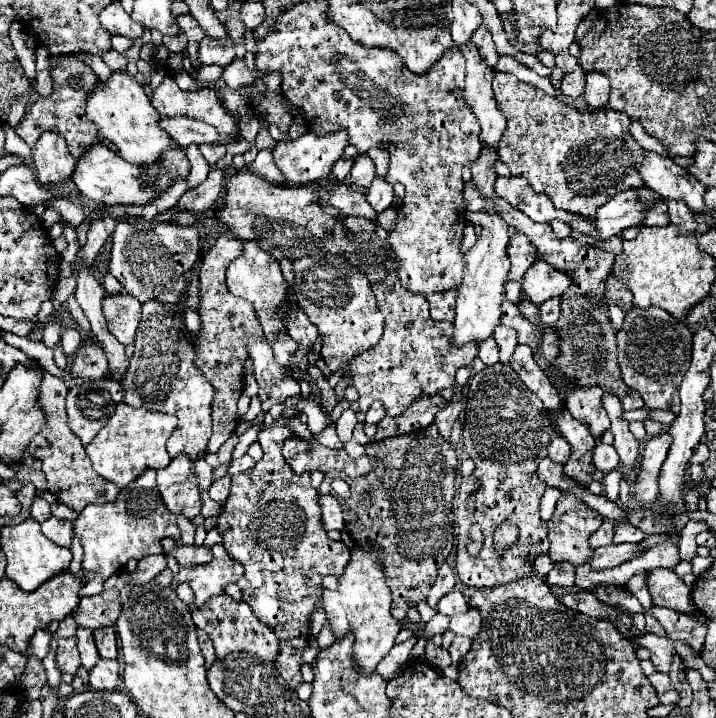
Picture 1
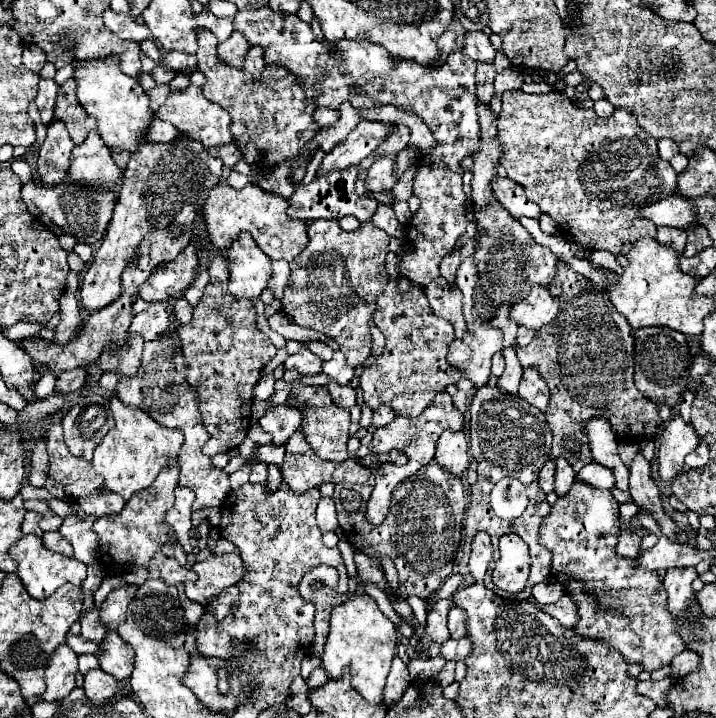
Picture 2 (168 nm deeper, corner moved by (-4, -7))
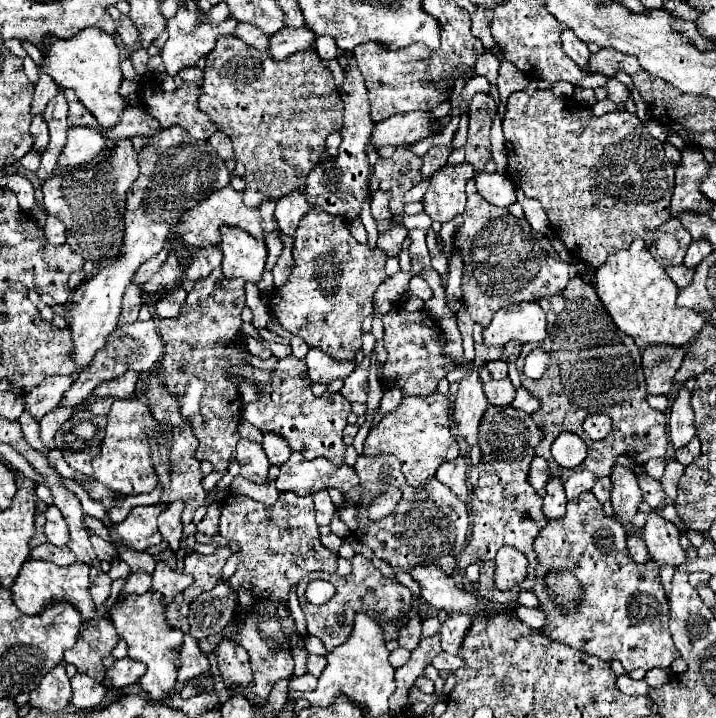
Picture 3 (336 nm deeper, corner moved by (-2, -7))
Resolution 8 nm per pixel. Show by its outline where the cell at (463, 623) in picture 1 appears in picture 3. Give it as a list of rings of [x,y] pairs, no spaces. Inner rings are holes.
[[[441,652],[435,656],[433,660],[433,666],[437,670],[445,670],[445,672],[455,672],[457,668],[465,666],[465,660],[459,658],[459,656],[453,656],[453,654],[447,654],[447,652]]]

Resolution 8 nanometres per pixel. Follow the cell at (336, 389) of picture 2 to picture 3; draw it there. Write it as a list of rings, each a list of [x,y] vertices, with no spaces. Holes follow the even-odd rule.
[[[365,358],[351,374],[345,378],[343,388],[339,390],[343,398],[349,402],[365,402],[367,400],[367,372],[369,370],[369,358]]]

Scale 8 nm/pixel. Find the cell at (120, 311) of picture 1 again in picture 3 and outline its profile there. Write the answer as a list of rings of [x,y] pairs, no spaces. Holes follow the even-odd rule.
[[[129,370],[129,372],[125,372],[125,374],[123,374],[123,376],[119,376],[119,378],[113,378],[113,380],[101,382],[101,384],[99,384],[99,386],[93,390],[93,394],[95,394],[95,396],[129,398],[129,396],[135,392],[137,378],[139,378],[139,372]]]

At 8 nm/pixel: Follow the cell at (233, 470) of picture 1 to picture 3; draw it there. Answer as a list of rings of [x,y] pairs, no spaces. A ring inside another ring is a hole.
[[[251,440],[237,442],[237,460],[241,464],[241,476],[251,482],[265,482],[269,474],[269,458],[265,456],[263,448]]]

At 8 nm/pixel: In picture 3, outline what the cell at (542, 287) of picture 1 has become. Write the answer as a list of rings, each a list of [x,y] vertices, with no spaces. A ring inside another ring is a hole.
[[[519,302],[501,308],[483,332],[485,346],[505,346],[511,338],[519,342],[541,342],[545,332],[545,312],[539,302]]]

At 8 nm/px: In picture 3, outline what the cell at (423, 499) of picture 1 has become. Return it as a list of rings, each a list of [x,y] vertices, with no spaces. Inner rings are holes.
[[[431,478],[429,484],[421,488],[403,488],[403,496],[395,510],[377,522],[369,518],[367,510],[369,506],[365,502],[361,506],[349,502],[337,508],[337,516],[349,526],[351,536],[367,544],[377,558],[383,558],[405,572],[411,572],[415,566],[437,566],[445,574],[455,570],[457,556],[465,546],[469,532],[469,512],[445,484],[437,482],[437,478]]]

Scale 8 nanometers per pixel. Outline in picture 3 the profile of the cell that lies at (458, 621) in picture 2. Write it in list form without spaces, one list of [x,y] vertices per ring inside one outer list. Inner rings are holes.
[[[451,614],[441,626],[441,648],[449,654],[457,654],[461,640],[471,624],[471,618],[465,614]]]

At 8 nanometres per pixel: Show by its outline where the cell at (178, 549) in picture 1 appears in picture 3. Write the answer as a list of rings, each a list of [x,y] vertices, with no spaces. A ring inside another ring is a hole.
[[[157,562],[151,578],[153,578],[153,586],[151,588],[155,592],[161,592],[167,602],[173,602],[175,594],[183,592],[185,586],[189,586],[193,582],[193,576],[177,572],[177,570],[171,570],[165,562]]]

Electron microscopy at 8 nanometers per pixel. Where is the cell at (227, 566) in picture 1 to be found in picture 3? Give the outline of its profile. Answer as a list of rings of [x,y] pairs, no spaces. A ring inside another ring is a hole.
[[[219,548],[211,556],[203,556],[203,554],[187,554],[185,556],[183,572],[191,574],[195,578],[193,584],[183,590],[185,602],[191,602],[199,594],[215,588],[215,584],[221,580],[221,570],[229,556],[231,556],[231,548]]]

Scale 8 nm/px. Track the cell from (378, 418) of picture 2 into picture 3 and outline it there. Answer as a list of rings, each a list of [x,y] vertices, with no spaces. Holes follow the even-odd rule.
[[[397,388],[387,390],[385,396],[383,396],[383,400],[381,400],[381,406],[379,406],[379,416],[385,416],[385,414],[393,412],[393,410],[399,406],[401,398],[403,398],[403,396],[401,396],[401,392],[397,392]]]

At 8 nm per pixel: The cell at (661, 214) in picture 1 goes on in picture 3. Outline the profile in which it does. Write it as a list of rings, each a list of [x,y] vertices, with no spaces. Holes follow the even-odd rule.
[[[671,218],[663,226],[657,228],[655,240],[651,244],[651,252],[655,254],[653,258],[663,268],[667,268],[667,266],[683,264],[689,244],[691,244],[689,232],[681,226],[681,222],[677,218]]]

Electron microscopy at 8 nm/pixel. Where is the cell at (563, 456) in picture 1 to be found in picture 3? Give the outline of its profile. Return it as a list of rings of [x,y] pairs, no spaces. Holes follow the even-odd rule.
[[[551,476],[545,486],[545,498],[543,498],[543,512],[547,518],[561,518],[565,514],[565,490],[559,476]]]

